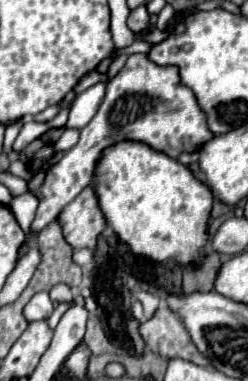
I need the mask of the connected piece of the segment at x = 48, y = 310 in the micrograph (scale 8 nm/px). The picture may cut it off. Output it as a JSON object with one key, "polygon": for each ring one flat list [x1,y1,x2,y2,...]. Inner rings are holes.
{"polygon":[[35,294,24,308,24,316,31,321,48,319,55,307,49,294]]}

